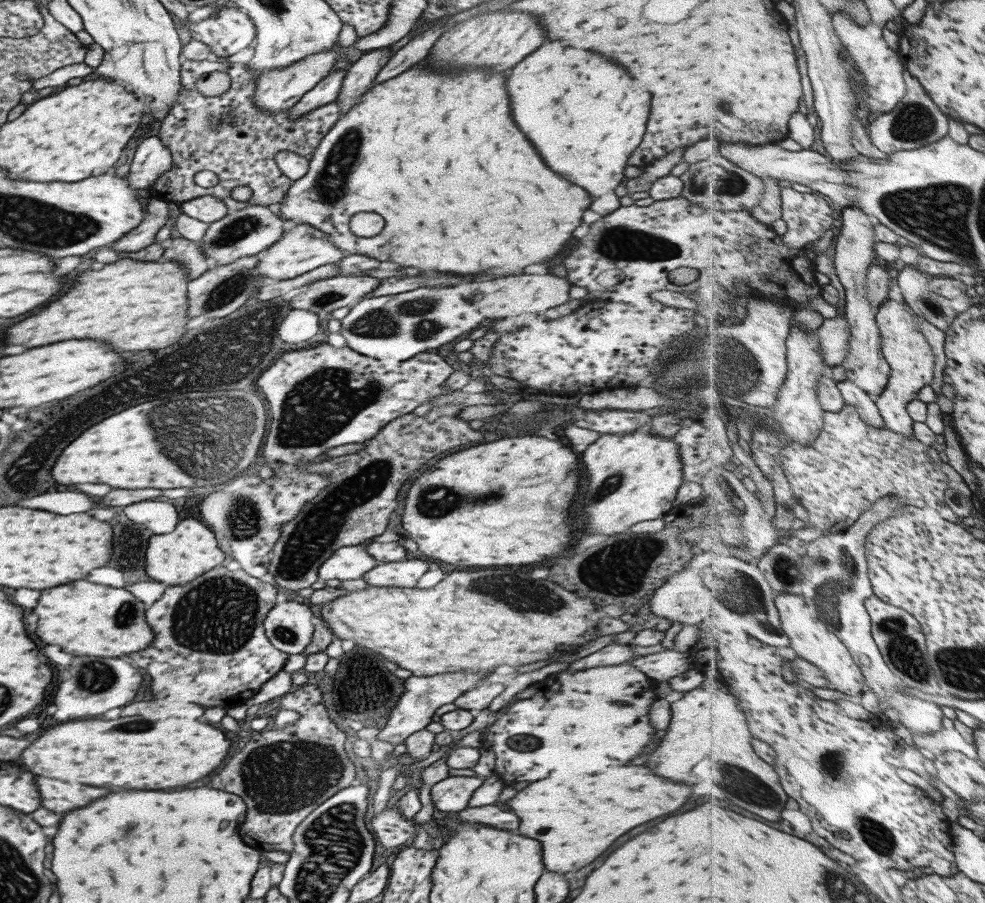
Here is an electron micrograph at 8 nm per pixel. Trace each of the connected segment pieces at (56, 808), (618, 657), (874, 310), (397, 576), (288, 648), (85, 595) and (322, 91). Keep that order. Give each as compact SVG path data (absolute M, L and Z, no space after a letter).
M36 776L36 786L42 796L42 806L52 812L68 812L74 808L80 808L100 796L110 794L110 788L94 788L94 786L72 786L68 782Z
M610 643L595 653L580 660L575 660L566 671L571 673L576 672L576 670L594 668L595 666L616 666L617 664L631 662L633 658L635 658L635 654L632 644Z
M848 207L841 209L842 228L835 247L834 262L841 282L846 288L846 314L852 327L851 351L844 362L848 380L855 382L869 393L882 395L891 382L893 368L884 356L883 330L879 325L880 308L873 305L869 297L869 274L876 260L881 261L876 254L877 237L876 227L878 223L873 221L862 208Z
M424 560L393 561L377 565L362 576L370 586L396 586L396 588L414 588L418 578L428 570Z
M296 599L276 603L264 620L268 640L289 655L300 654L312 642L315 619L310 606Z
M76 580L42 592L34 614L38 616L38 636L46 644L56 644L68 654L118 658L140 652L154 640L153 630L144 618L144 604L124 588L110 588Z
M334 70L330 72L315 88L306 92L300 101L289 111L289 117L295 121L304 113L314 110L320 106L335 102L340 95L342 82L346 77L346 70Z

